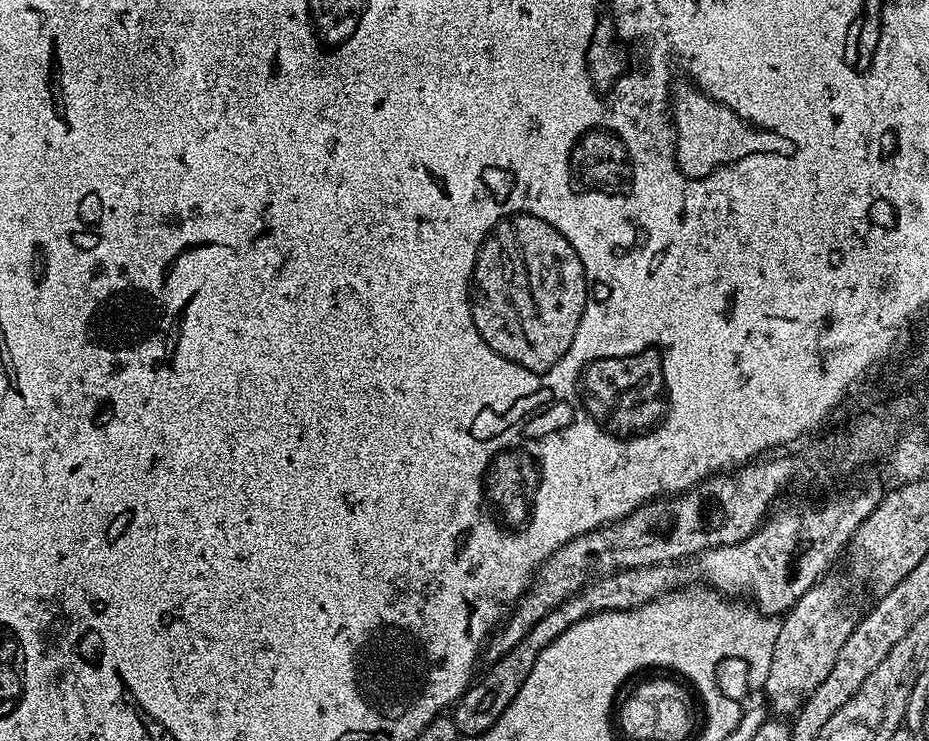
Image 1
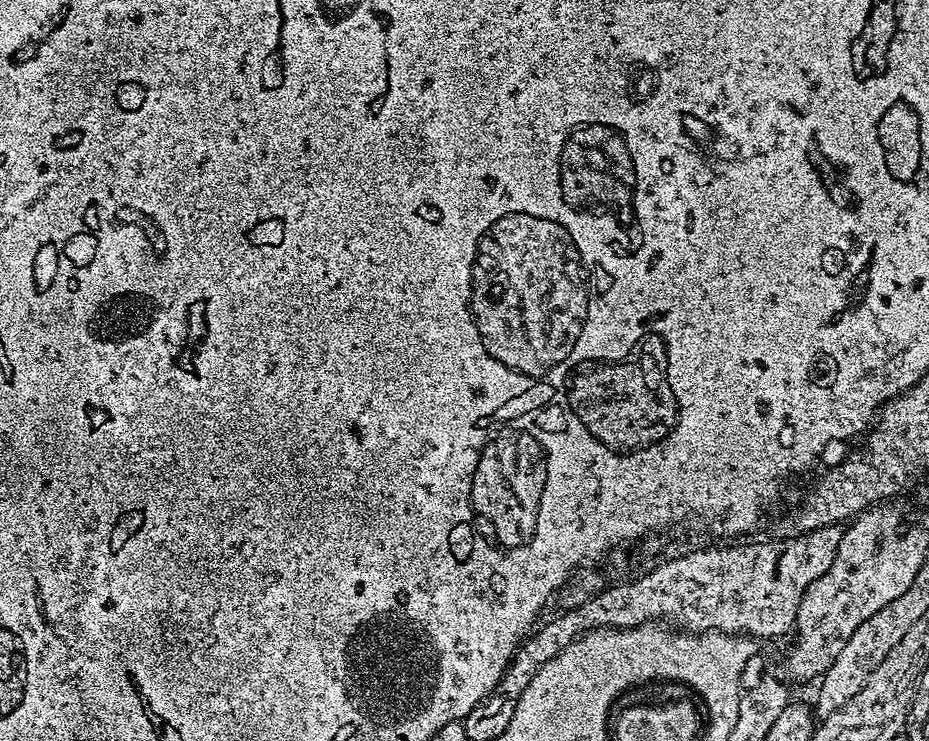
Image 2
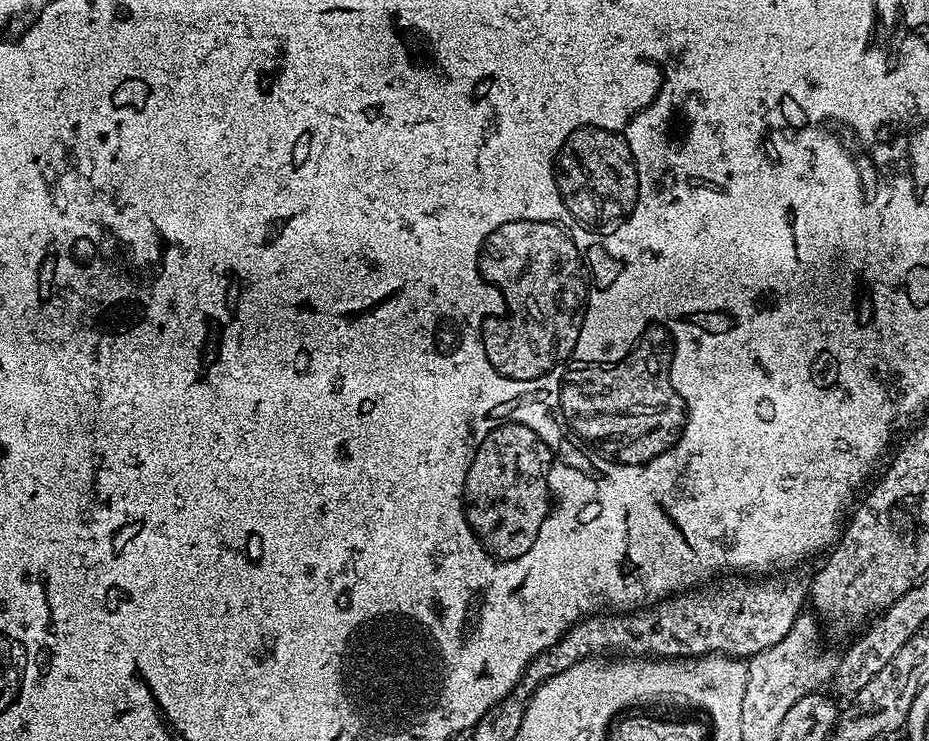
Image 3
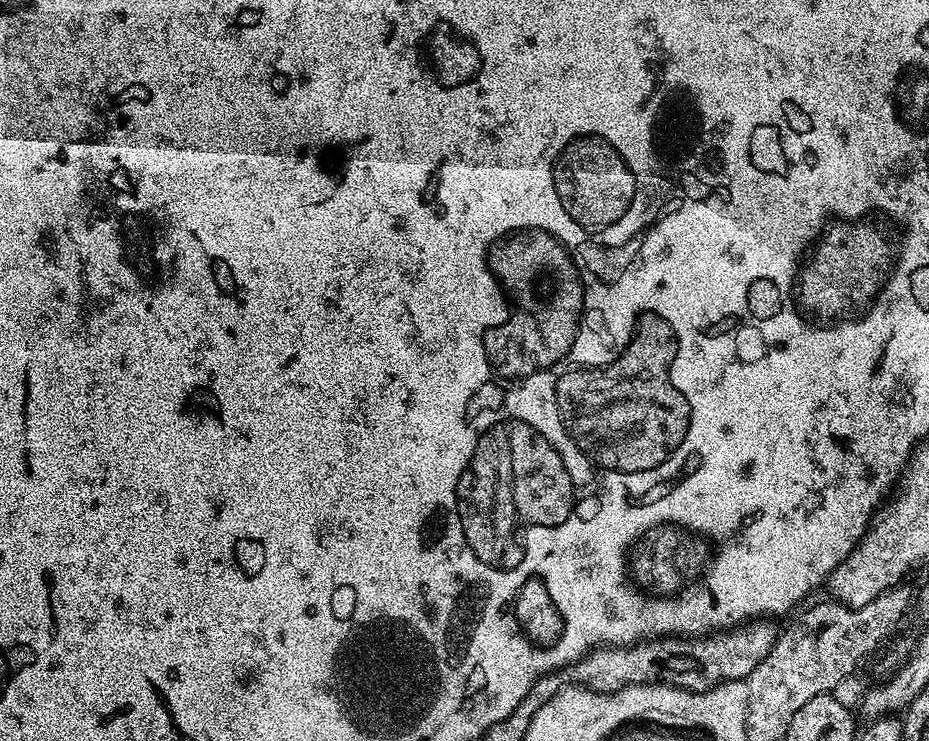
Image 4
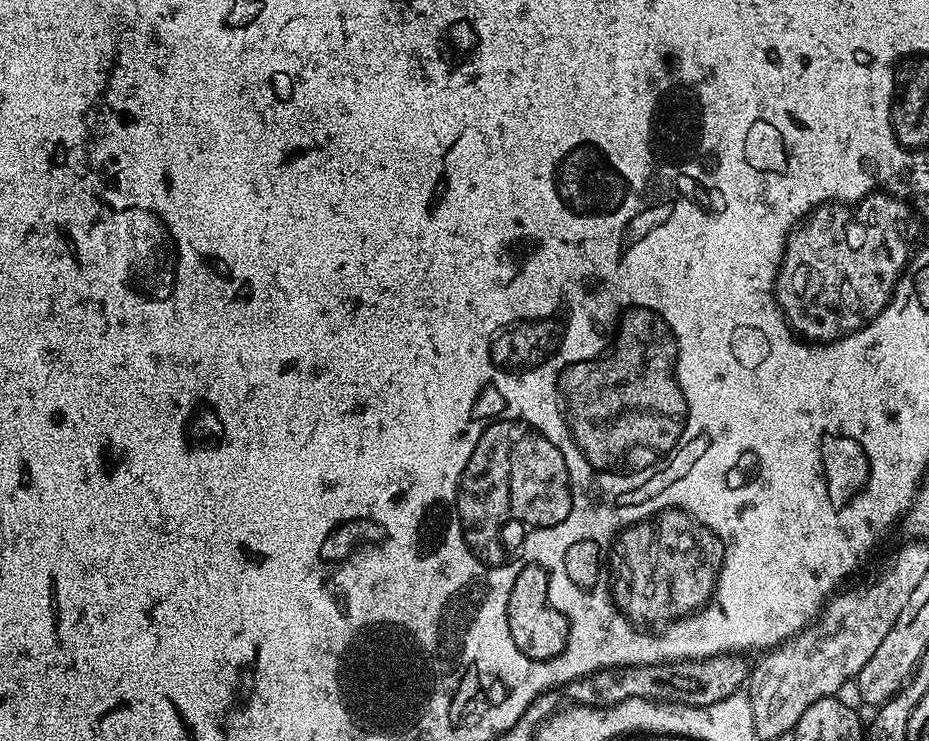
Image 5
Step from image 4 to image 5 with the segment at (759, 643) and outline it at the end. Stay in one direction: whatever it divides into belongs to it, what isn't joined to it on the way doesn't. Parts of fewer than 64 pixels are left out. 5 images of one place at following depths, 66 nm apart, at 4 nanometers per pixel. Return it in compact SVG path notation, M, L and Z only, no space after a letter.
M740 654L711 656L705 660L681 660L674 664L653 664L646 668L614 668L594 672L583 680L563 685L562 693L569 705L589 704L592 708L609 708L630 698L662 700L669 704L688 704L692 709L710 706L737 695L750 676L750 664Z

